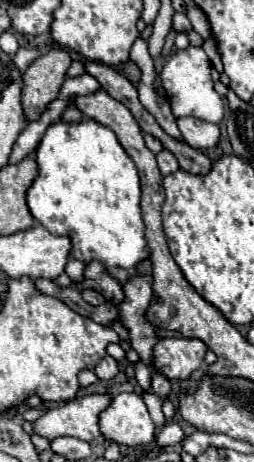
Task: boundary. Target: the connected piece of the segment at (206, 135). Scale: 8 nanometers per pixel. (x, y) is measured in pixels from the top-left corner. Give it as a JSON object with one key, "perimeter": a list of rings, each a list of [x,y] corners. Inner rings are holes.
{"perimeter":[[[180,118],[178,128],[184,136],[184,142],[196,150],[208,150],[220,142],[218,124],[210,124],[196,118]]]}

